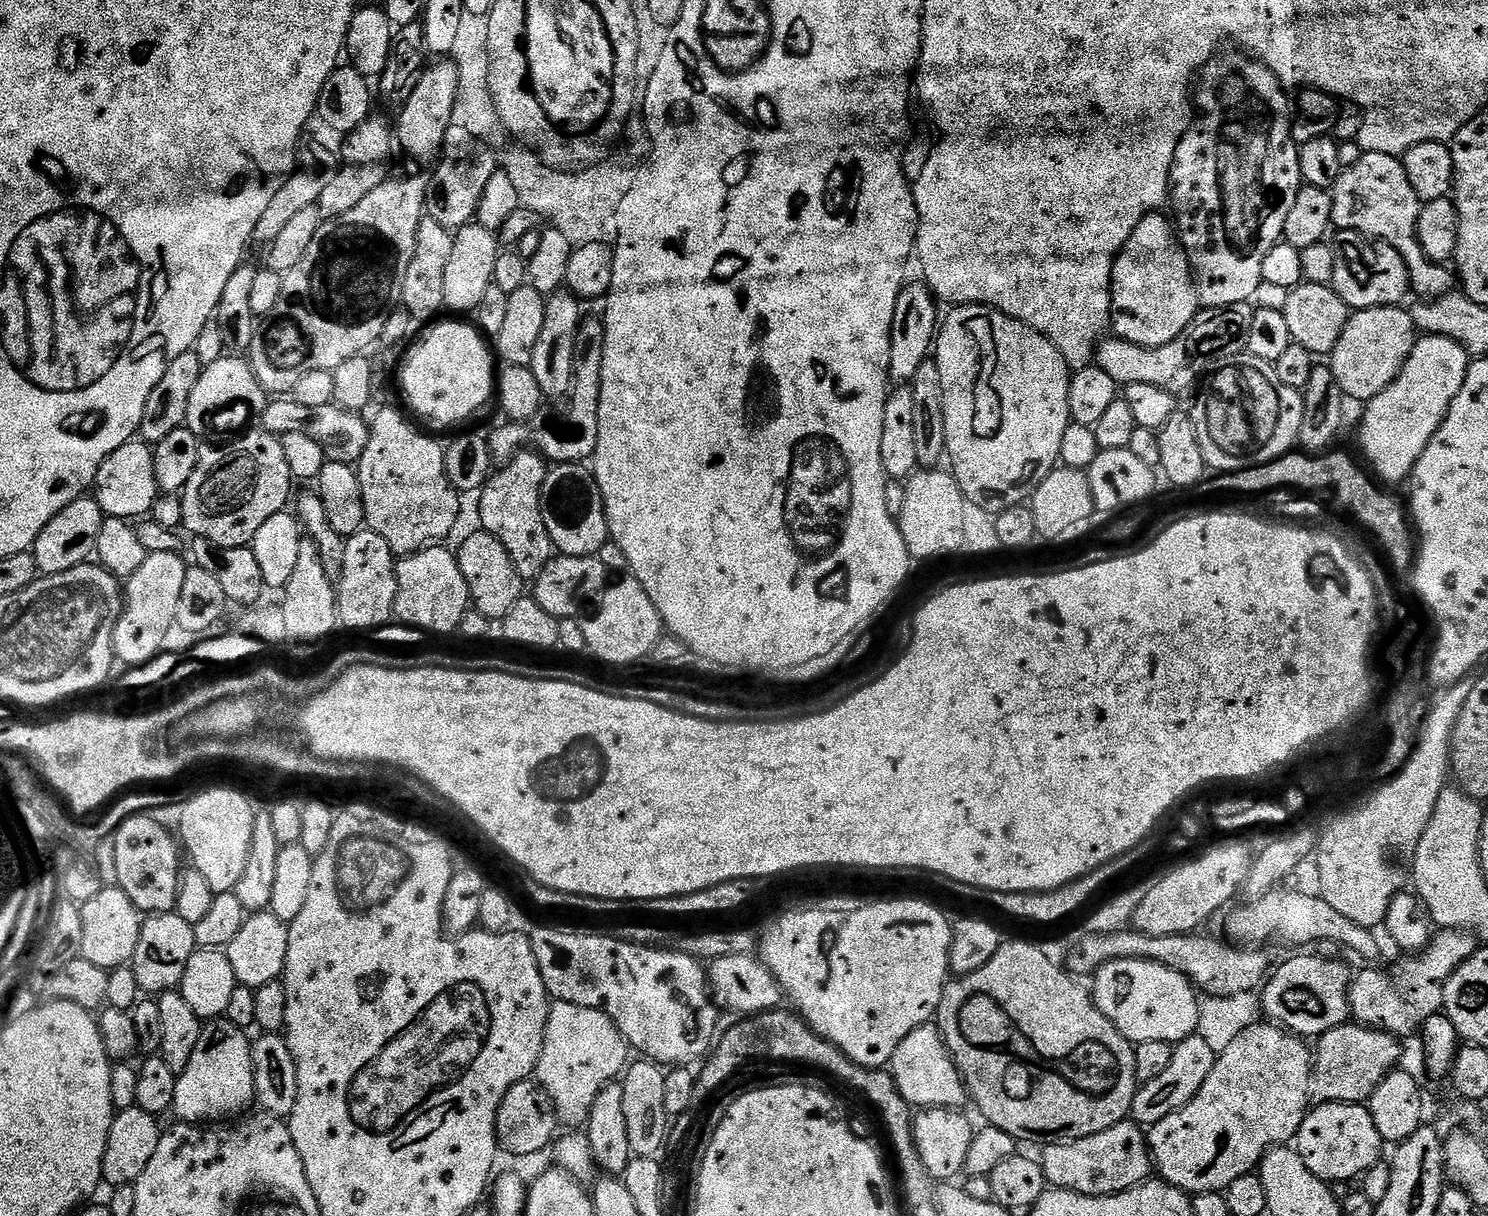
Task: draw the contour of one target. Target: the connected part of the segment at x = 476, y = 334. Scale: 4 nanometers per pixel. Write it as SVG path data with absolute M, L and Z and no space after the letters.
M448 320L445 324L433 323L408 348L408 356L403 357L398 368L398 384L404 387L404 396L408 404L420 416L433 420L436 424L460 424L468 420L488 399L494 396L493 353L484 343L485 337L471 323L455 324Z

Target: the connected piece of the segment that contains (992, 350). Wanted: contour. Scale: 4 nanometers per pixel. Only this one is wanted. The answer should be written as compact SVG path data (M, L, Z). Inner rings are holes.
M961 304L953 307L948 317L943 317L934 341L934 359L942 374L942 398L944 399L944 433L946 434L947 459L952 459L950 471L956 477L958 486L965 497L972 496L1004 496L1015 490L1019 484L1027 480L1035 481L1041 474L1047 474L1057 467L1062 450L1062 434L1072 419L1070 414L1070 382L1072 377L1067 362L1062 354L1042 334L1038 334L1030 326L1010 318L1005 312L990 308L986 304Z

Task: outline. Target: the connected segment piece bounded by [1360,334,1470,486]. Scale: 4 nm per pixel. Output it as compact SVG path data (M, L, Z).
M1421 335L1417 339L1410 358L1394 378L1394 382L1390 382L1390 386L1386 386L1382 394L1367 401L1365 408L1368 409L1360 420L1360 448L1364 451L1363 459L1367 467L1385 485L1396 486L1399 480L1407 481L1411 477L1418 458L1431 442L1432 435L1442 426L1458 390L1462 390L1462 382L1466 382L1469 363L1470 357L1467 350L1457 340L1452 340L1448 336Z

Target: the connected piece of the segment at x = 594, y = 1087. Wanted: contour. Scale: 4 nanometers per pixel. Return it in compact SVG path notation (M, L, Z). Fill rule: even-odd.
M561 1000L549 1007L544 1045L534 1076L546 1094L550 1094L561 1125L587 1125L594 1098L598 1098L601 1089L625 1071L630 1060L628 1052L630 1053L628 1041L605 1012L586 1006L574 1006Z

